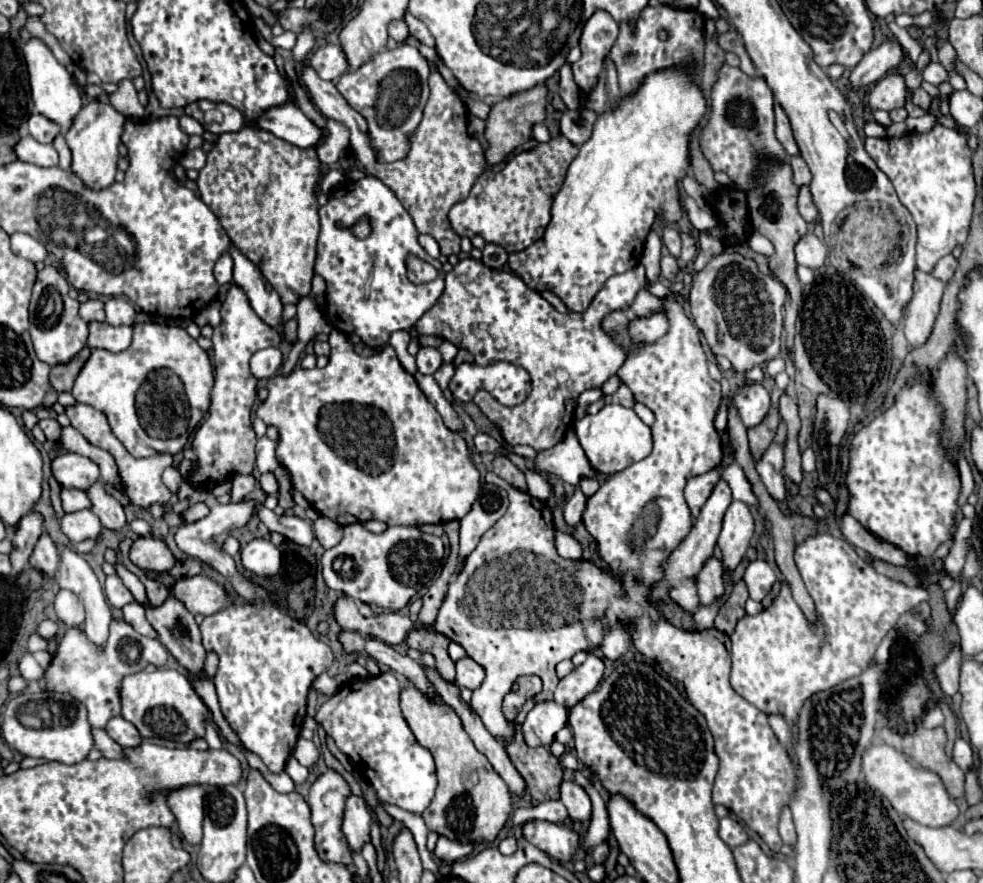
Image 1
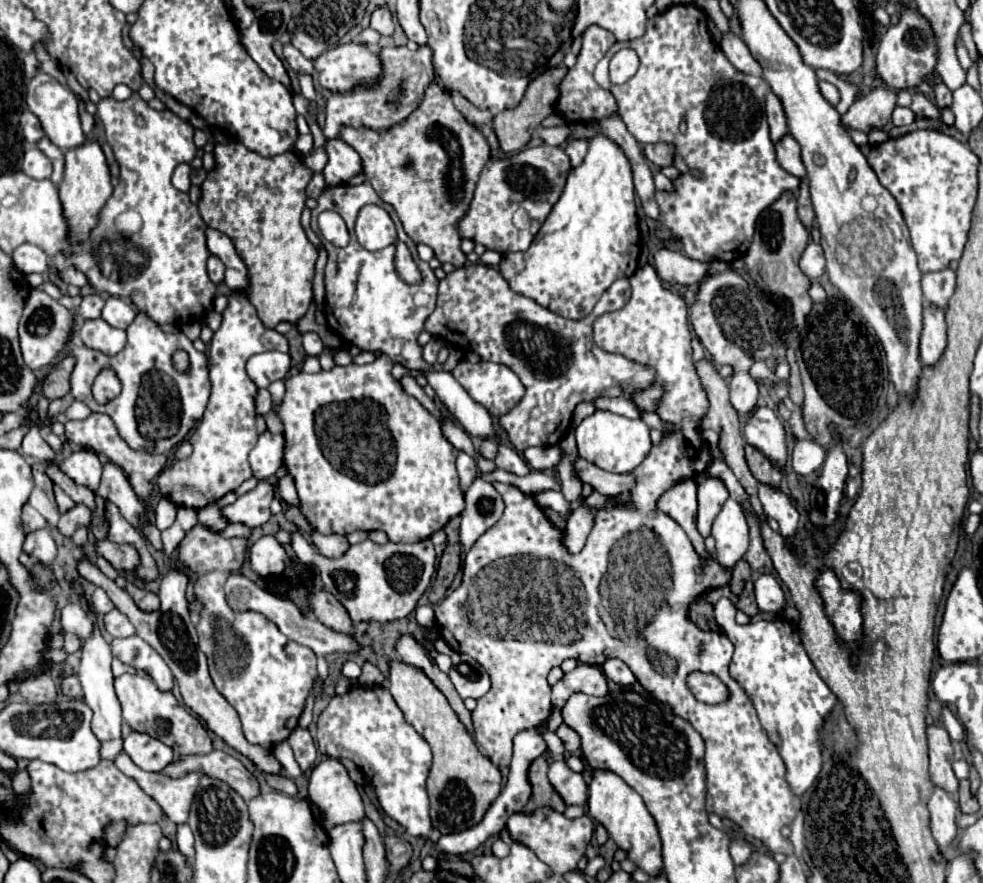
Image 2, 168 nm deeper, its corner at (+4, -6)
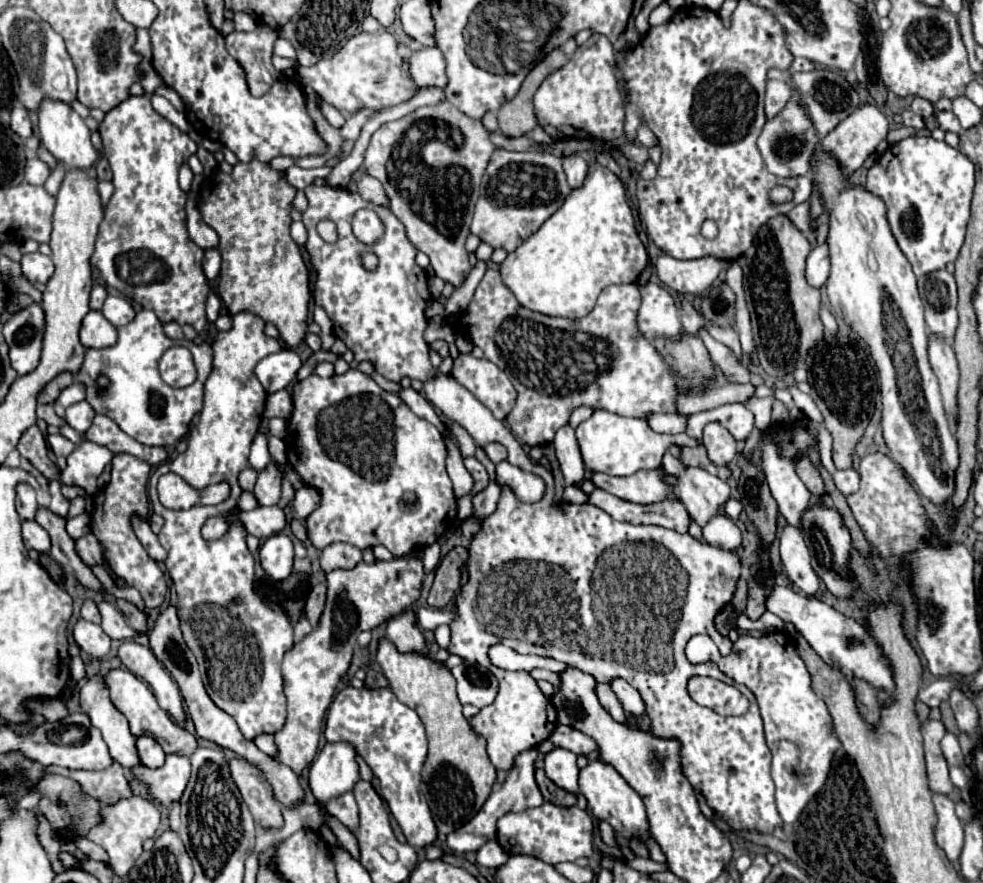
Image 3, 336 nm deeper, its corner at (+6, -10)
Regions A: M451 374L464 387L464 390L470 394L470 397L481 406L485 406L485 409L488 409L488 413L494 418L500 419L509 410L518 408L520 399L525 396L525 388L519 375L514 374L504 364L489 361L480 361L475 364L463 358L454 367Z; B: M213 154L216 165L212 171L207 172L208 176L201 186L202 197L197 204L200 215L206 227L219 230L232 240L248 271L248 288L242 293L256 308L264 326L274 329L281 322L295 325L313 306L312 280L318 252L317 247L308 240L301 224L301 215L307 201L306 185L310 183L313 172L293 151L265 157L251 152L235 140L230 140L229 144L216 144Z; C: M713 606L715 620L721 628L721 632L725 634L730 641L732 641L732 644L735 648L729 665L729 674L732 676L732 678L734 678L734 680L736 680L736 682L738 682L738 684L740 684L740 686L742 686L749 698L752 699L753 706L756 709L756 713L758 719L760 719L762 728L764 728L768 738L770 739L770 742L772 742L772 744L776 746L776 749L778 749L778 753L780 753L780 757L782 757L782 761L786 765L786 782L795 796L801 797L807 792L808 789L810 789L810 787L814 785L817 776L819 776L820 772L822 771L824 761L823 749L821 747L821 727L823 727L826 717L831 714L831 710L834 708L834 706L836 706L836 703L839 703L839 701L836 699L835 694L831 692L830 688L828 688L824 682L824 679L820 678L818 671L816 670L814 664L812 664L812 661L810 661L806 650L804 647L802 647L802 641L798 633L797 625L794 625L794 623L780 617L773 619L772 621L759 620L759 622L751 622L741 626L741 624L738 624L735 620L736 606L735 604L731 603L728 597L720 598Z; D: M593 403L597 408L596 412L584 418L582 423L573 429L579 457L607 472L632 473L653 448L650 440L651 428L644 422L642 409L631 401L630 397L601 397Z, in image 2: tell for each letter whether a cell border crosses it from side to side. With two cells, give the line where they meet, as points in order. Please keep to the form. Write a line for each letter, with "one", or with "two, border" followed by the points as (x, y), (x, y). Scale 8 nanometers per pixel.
A: one
B: one
C: one
D: two, border (597, 409), (608, 409), (628, 417), (642, 419)

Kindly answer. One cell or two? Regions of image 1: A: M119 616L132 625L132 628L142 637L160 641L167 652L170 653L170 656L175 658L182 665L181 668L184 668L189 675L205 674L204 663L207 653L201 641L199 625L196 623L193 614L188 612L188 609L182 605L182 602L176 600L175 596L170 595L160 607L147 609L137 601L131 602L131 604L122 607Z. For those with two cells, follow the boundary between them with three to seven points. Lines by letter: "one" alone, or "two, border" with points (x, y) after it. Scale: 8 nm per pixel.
A: two, border (146, 609), (145, 617), (154, 628), (157, 639)

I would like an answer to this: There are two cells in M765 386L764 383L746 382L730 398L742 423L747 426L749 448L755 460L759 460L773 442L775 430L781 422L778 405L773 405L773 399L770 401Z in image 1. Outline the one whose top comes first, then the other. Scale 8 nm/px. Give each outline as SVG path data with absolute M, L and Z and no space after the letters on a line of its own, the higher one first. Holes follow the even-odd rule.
M746 382L731 396L730 402L738 411L744 426L756 426L768 415L773 399L770 401L765 386L764 383Z
M771 405L768 415L756 426L747 427L747 437L750 443L750 452L755 460L759 460L762 453L773 442L775 430L781 422L778 405Z

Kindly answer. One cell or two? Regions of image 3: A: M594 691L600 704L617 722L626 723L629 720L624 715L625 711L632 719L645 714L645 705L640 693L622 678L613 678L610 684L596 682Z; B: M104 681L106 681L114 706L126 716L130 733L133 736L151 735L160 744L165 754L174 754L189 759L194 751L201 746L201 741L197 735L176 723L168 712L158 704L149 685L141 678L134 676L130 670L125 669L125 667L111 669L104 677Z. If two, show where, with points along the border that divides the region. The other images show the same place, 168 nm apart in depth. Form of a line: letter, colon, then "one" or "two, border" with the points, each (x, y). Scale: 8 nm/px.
A: two, border (610, 684), (617, 698), (624, 711)
B: one

